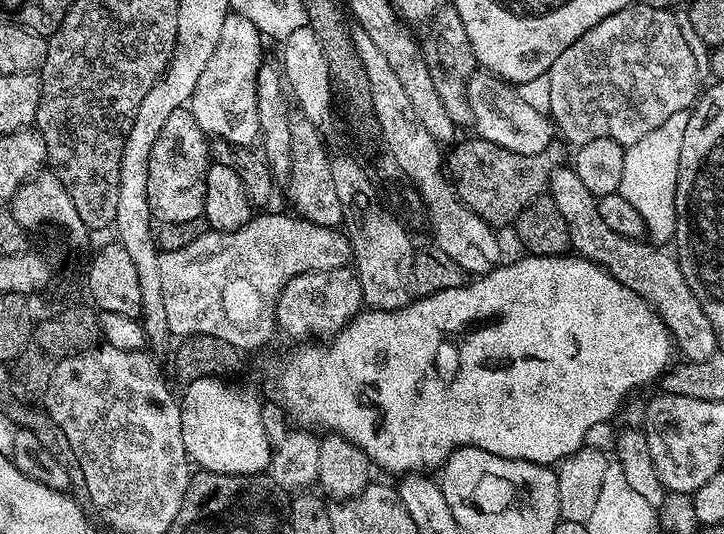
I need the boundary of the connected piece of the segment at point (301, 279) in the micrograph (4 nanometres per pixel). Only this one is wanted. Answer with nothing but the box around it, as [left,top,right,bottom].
[274,266,361,342]

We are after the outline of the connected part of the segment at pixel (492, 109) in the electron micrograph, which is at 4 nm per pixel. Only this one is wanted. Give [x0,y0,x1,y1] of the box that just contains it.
[468,70,554,154]

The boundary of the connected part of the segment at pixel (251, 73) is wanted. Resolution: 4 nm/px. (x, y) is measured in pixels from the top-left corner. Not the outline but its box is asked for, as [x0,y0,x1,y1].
[190,14,264,146]

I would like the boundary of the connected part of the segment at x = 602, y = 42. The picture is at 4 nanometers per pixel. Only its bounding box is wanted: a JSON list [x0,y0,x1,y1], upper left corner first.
[546,2,702,146]

